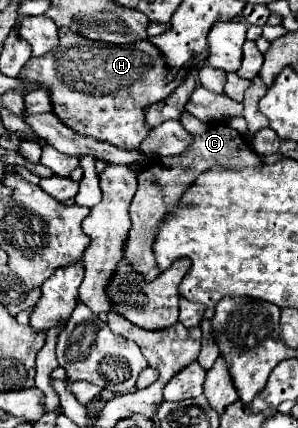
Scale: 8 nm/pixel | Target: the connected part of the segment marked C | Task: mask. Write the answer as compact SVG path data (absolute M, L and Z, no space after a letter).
M187 111L181 115L181 125L193 135L193 143L187 147L185 153L171 157L167 161L167 167L163 165L143 165L137 173L137 181L139 181L139 189L131 201L129 213L131 213L131 231L125 243L125 259L129 265L133 265L133 269L137 273L141 273L147 281L155 279L159 275L159 269L155 267L155 255L153 255L153 241L155 241L155 233L159 223L165 219L165 215L177 207L179 197L189 189L189 185L197 179L199 173L207 171L213 165L227 165L227 167L257 167L263 165L261 157L257 153L251 151L251 147L247 145L247 141L235 131L231 129L227 123L203 123L197 117L189 115Z

